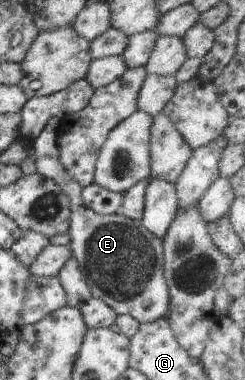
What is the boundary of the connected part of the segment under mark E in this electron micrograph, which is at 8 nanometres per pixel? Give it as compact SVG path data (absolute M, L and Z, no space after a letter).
M50 117L43 131L37 138L31 141L32 153L35 162L36 174L49 178L61 186L63 194L69 198L69 212L71 212L71 222L69 222L68 248L70 254L77 260L81 272L91 284L92 297L99 298L105 302L109 308L115 310L115 314L129 314L139 323L151 323L153 320L165 317L169 312L169 288L163 274L163 242L155 234L151 234L140 221L135 221L125 217L121 213L110 215L99 215L92 212L87 206L83 205L81 192L83 186L79 186L73 176L69 176L67 168L59 160L59 150L57 147L58 130L60 124L59 117Z

